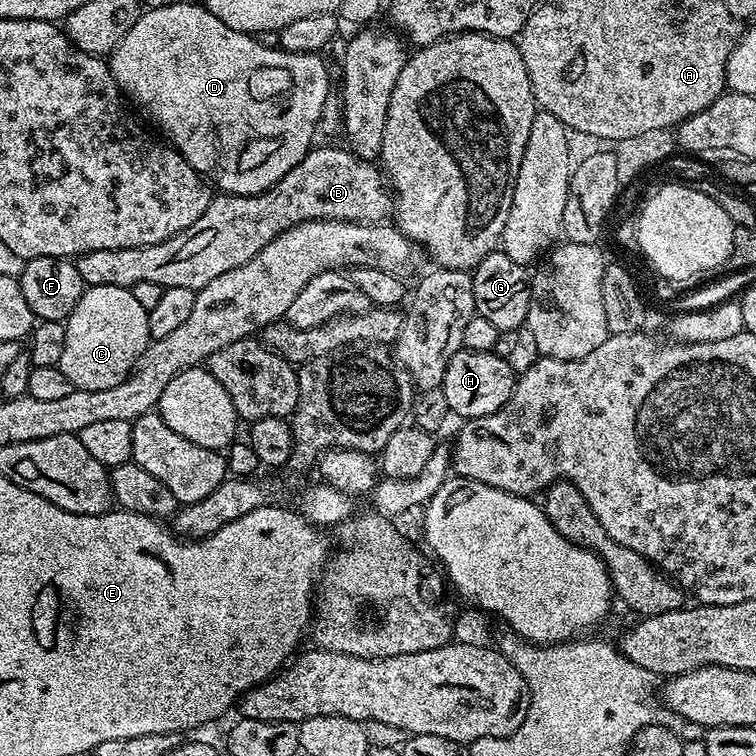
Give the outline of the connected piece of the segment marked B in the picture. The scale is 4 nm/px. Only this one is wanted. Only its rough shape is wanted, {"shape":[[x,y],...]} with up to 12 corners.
{"shape":[[313,147],[256,196],[150,246],[75,257],[85,285],[199,290],[311,220],[374,224],[390,188]]}

